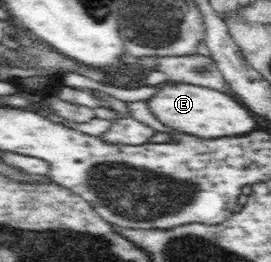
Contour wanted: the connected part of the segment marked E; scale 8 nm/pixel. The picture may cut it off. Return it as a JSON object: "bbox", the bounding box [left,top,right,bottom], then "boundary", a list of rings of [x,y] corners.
{"bbox":[147,82,255,139],"boundary":[[[165,82],[164,86],[159,87],[147,100],[149,100],[147,107],[159,122],[179,132],[201,136],[203,139],[241,136],[243,132],[249,132],[251,128],[255,128],[255,120],[251,118],[247,107],[243,107],[227,93],[217,89],[187,83]]]}

